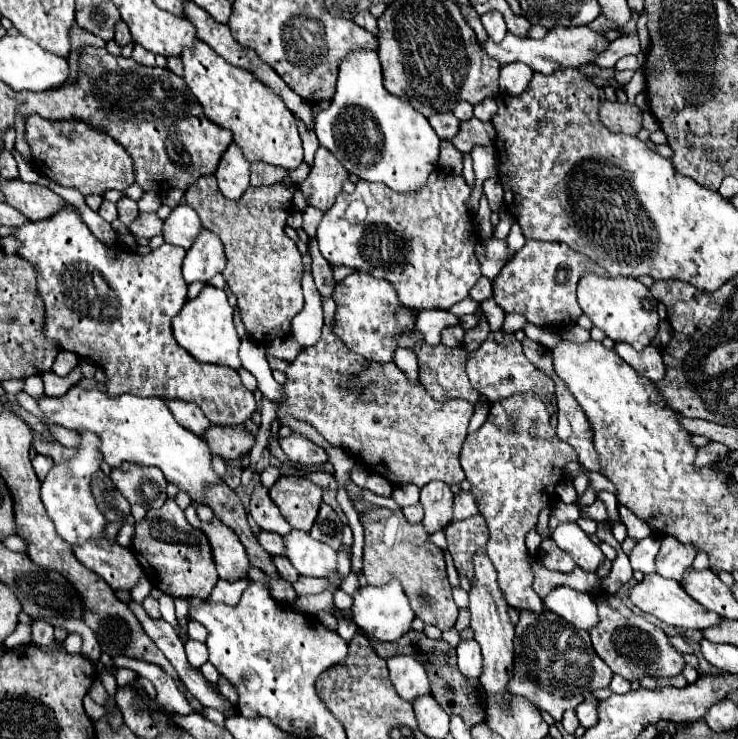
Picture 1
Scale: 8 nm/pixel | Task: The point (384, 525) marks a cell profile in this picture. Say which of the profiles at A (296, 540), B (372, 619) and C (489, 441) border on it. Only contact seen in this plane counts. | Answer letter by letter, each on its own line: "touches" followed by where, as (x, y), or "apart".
A: apart
B: touches (402, 590)
C: apart

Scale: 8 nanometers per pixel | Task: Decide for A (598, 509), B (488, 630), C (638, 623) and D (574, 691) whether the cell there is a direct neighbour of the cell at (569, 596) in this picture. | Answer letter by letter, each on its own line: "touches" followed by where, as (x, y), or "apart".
A: apart
B: apart
C: touches (596, 611)
D: touches (568, 621)

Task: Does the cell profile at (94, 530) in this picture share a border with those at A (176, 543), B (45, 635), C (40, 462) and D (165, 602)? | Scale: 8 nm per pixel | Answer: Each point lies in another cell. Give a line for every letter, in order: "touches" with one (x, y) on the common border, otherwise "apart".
A: apart
B: apart
C: touches (47, 473)
D: apart

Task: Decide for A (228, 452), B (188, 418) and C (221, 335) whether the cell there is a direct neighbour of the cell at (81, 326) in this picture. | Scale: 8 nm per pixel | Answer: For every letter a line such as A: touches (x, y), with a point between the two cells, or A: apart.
A: touches (226, 425)
B: touches (195, 405)
C: touches (190, 353)

